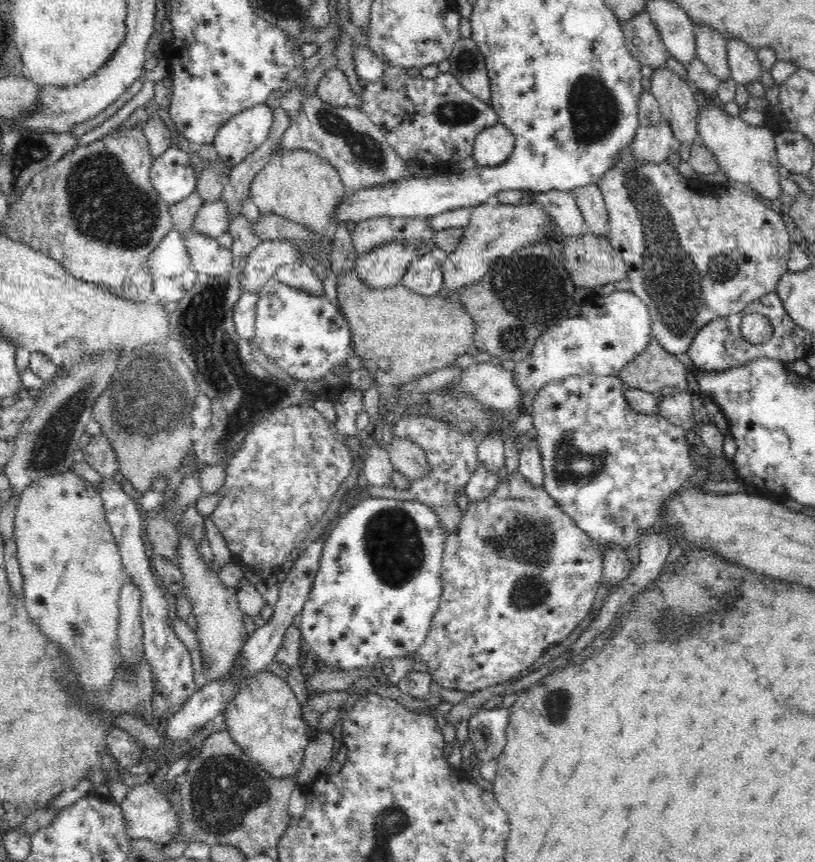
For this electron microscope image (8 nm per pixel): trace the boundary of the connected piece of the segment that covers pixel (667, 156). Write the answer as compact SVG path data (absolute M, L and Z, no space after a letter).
M663 120L656 125L638 128L634 137L632 157L638 166L670 163L676 169L682 164L680 157L680 143L674 136L670 123Z

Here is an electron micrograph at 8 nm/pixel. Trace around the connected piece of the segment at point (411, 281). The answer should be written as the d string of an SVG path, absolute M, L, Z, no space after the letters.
M431 254L415 258L406 269L401 283L415 293L436 295L443 285L443 264Z

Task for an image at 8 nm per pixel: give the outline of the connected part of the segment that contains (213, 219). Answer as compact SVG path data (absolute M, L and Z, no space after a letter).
M222 199L214 202L205 202L198 211L194 230L197 234L218 239L228 231L230 211Z

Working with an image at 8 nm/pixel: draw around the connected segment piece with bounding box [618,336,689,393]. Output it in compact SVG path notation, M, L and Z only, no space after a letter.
M655 336L646 350L628 363L618 377L629 388L653 393L671 386L686 391L689 368L676 355L666 352Z

